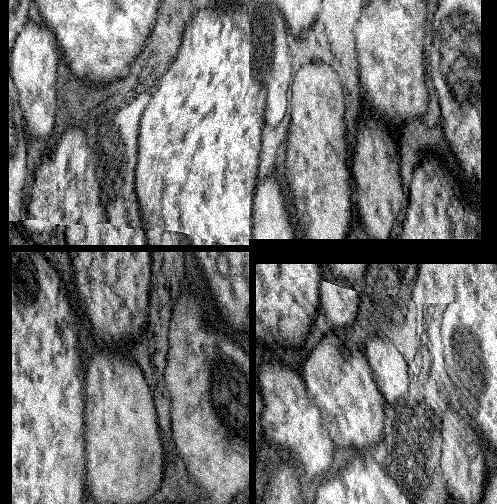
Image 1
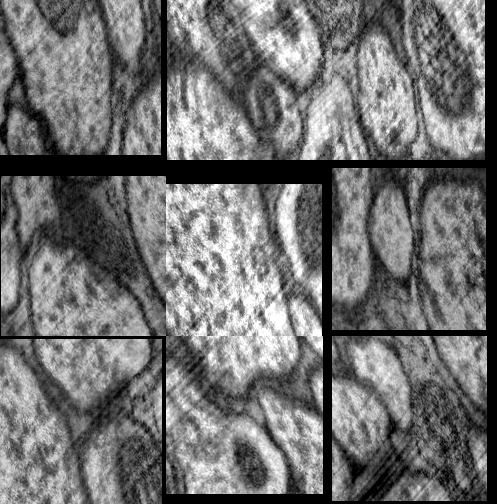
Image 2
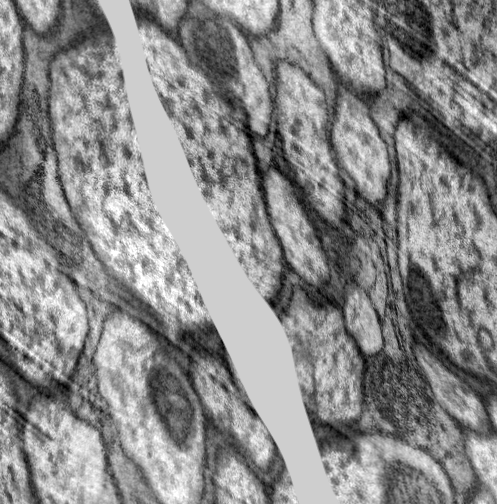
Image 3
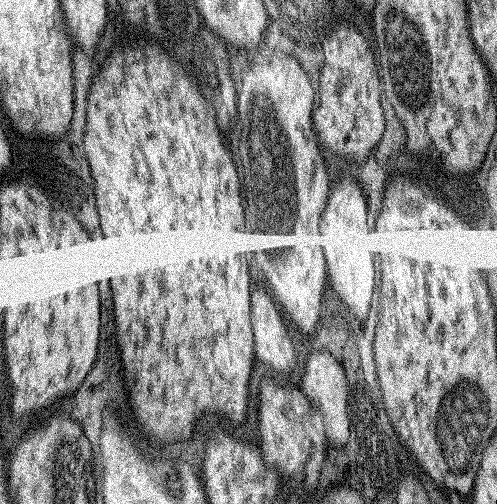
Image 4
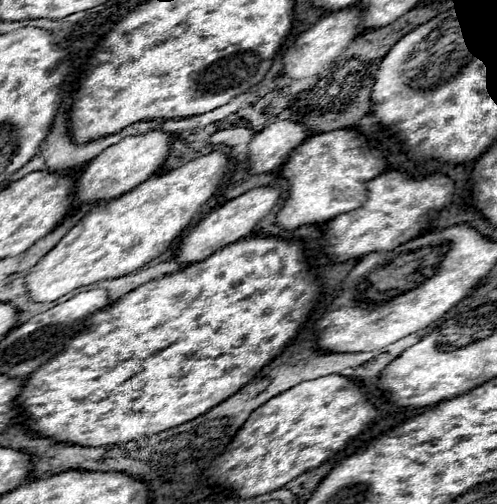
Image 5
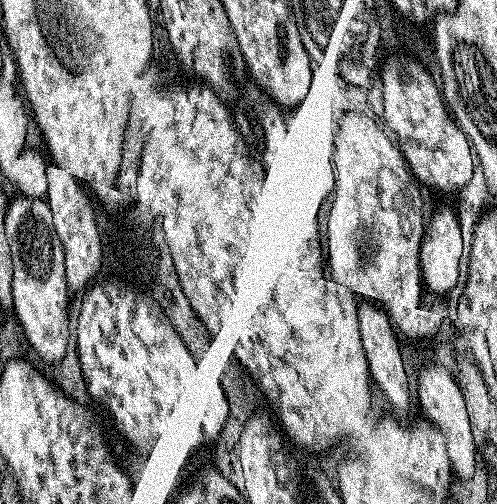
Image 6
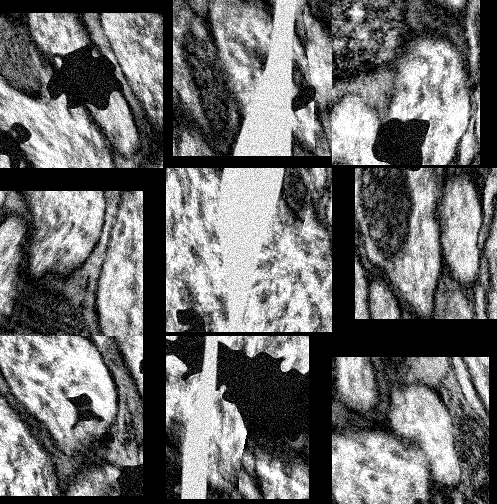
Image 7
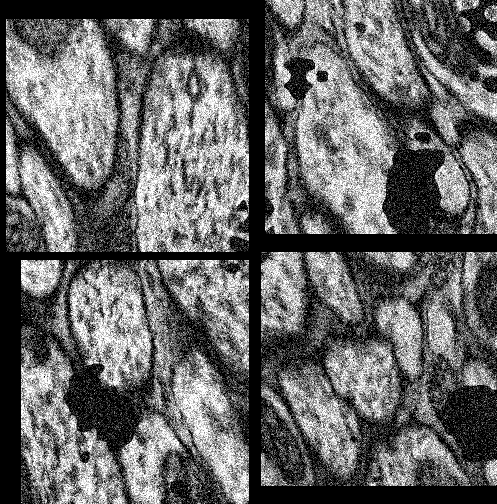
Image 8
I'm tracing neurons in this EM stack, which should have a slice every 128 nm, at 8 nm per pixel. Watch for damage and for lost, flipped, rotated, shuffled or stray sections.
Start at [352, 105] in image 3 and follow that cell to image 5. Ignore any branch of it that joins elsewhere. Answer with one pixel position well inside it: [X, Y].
[132, 160]

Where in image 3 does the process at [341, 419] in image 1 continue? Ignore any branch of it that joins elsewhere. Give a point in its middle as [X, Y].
[338, 366]

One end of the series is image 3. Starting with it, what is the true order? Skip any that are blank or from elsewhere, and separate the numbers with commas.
3, 1, 5, 8, 6, 2, 7, 4

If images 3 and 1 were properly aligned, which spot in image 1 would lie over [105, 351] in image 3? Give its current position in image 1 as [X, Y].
[170, 317]

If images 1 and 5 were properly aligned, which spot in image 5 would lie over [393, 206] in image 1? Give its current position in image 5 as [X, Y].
[121, 147]

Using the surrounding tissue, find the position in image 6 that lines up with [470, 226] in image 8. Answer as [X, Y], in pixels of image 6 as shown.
[458, 287]

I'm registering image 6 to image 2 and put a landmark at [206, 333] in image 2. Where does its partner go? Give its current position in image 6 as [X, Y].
[282, 379]

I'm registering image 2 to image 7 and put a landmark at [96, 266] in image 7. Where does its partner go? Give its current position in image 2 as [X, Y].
[121, 195]

